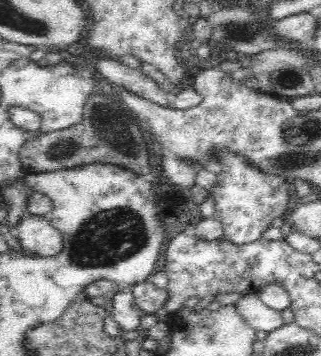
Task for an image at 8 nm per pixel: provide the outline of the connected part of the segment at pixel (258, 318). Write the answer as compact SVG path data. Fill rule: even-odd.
M258 294L242 296L236 302L235 310L240 319L244 320L254 332L263 331L268 334L283 326L282 315L262 304Z

